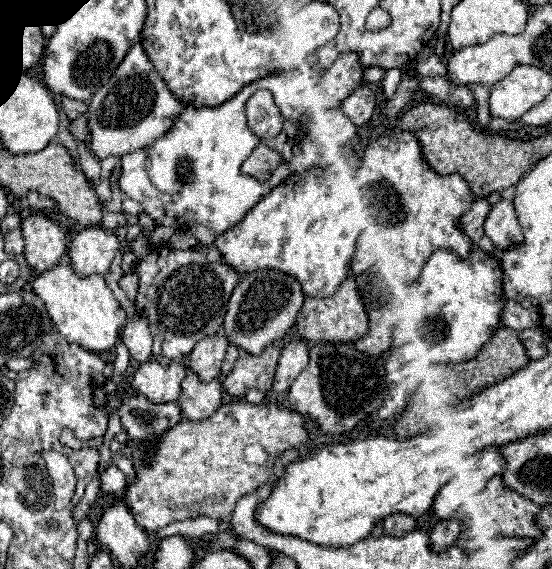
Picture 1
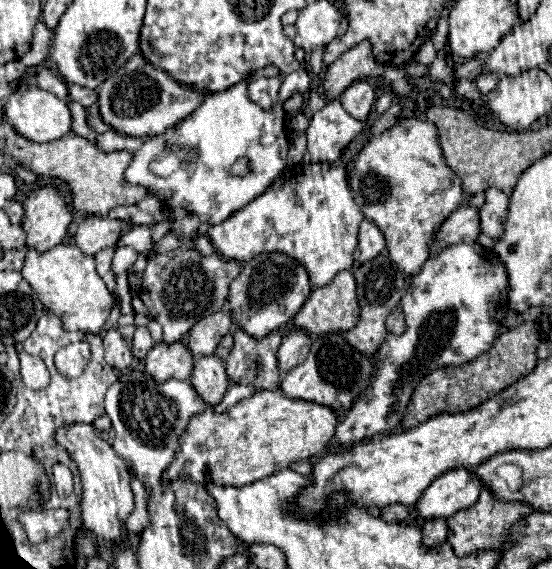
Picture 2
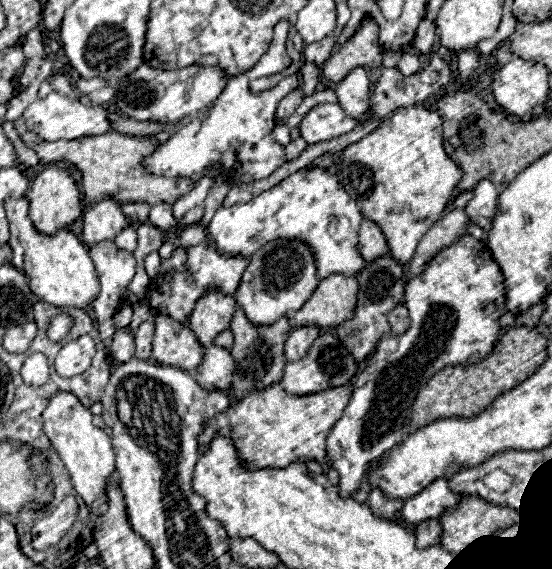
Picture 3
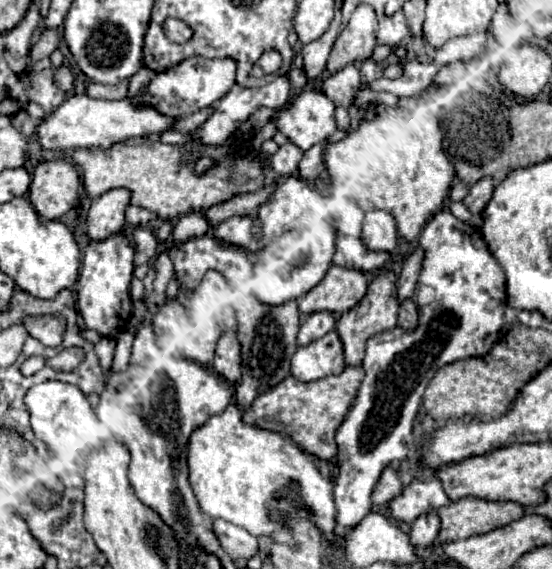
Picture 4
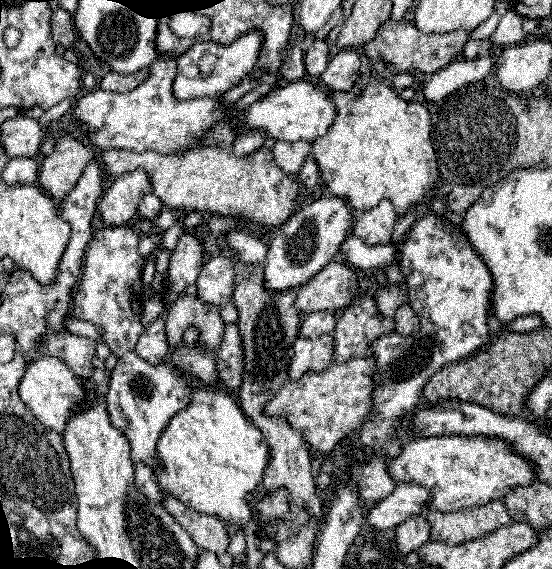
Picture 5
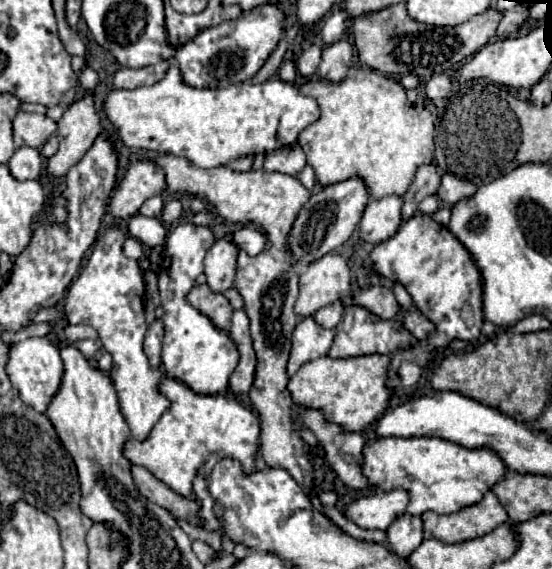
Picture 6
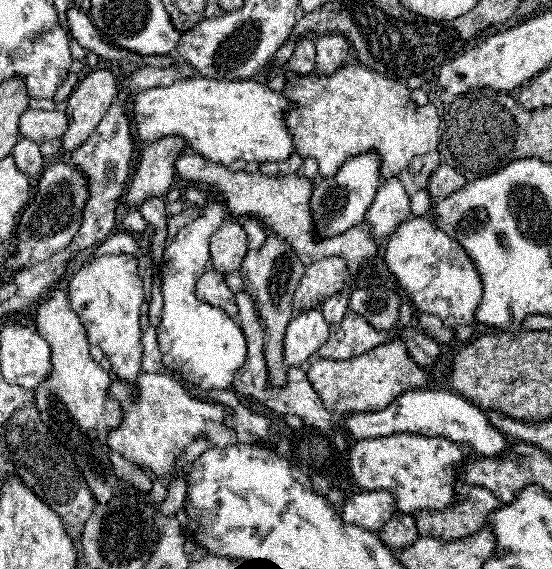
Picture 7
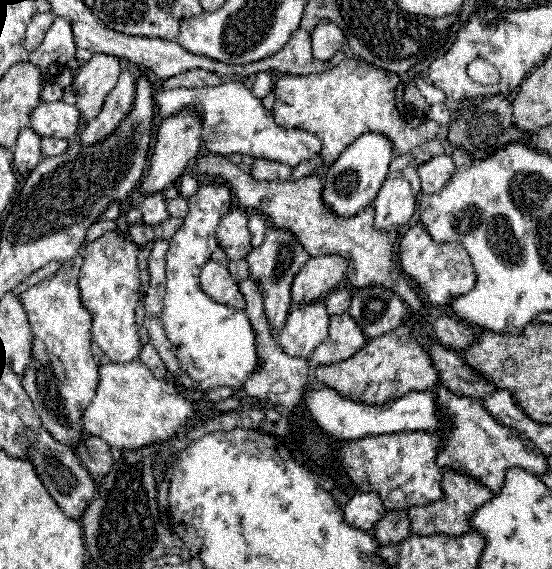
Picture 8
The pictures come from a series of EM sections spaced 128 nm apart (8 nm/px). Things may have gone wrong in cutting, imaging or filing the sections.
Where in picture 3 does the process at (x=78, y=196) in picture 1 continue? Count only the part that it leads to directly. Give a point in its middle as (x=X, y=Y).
(x=112, y=165)

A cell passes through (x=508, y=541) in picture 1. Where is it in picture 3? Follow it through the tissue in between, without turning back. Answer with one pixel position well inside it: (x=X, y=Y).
(x=300, y=516)

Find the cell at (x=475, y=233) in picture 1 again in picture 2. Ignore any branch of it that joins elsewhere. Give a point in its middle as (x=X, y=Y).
(x=463, y=227)

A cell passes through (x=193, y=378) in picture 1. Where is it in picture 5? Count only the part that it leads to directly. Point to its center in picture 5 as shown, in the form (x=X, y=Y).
(x=230, y=356)

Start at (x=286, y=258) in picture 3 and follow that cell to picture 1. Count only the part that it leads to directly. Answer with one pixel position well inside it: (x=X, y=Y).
(x=264, y=307)

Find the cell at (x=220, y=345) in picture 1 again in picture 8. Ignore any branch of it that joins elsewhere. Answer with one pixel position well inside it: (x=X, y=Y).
(x=232, y=232)

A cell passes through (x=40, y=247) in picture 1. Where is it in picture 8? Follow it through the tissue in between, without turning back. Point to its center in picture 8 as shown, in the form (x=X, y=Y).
(x=100, y=77)

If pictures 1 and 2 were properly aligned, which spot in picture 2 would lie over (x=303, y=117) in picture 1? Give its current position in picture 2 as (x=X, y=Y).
(x=298, y=112)

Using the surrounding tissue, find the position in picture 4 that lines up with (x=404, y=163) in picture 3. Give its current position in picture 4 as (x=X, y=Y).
(x=408, y=157)

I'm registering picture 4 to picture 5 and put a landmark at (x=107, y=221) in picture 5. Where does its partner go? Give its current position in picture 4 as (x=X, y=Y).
(x=102, y=226)

